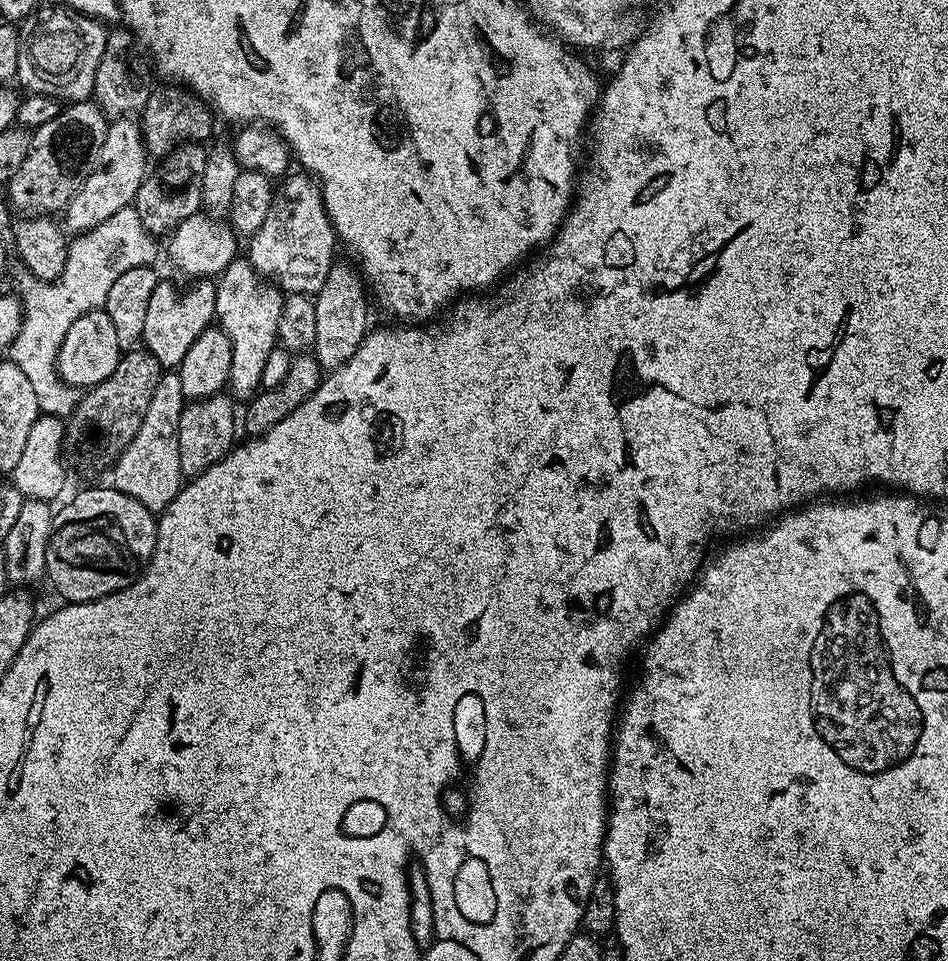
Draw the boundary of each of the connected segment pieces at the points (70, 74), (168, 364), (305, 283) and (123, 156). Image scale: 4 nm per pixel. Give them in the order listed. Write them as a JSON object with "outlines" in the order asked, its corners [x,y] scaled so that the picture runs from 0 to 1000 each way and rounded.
{"outlines":[[[[59,2],[52,8],[31,11],[19,25],[21,39],[21,59],[18,65],[16,82],[35,100],[52,100],[64,106],[92,104],[99,94],[99,77],[108,56],[112,52],[115,30],[99,17],[89,17],[76,8],[69,8],[66,3]]],[[[211,289],[199,294],[195,304],[189,304],[179,292],[170,290],[158,306],[158,318],[154,323],[151,361],[167,373],[170,384],[185,384],[196,373],[196,364],[205,360],[205,352],[213,348],[228,332],[228,297],[223,290]]],[[[324,181],[315,182],[301,182],[301,187],[293,191],[276,235],[261,251],[259,270],[275,288],[282,289],[301,305],[321,305],[329,310],[335,302],[340,302],[340,293],[344,293],[355,270],[357,251],[344,223],[338,193]]],[[[139,123],[119,124],[115,128],[112,148],[108,148],[108,156],[103,160],[99,177],[91,185],[91,189],[86,189],[71,216],[66,217],[66,236],[73,242],[76,240],[76,243],[94,241],[112,227],[124,223],[124,219],[136,215],[142,209],[146,194],[150,194],[157,178],[156,170],[158,163],[155,154],[152,153],[152,138],[148,136],[147,128]]]]}

